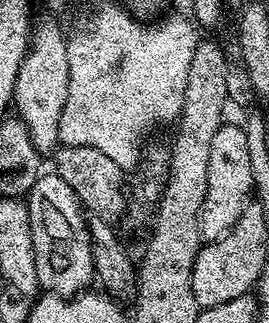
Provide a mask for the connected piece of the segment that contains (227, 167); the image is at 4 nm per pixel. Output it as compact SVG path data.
M225 122L214 134L214 142L210 146L210 162L208 163L208 189L204 195L204 209L200 211L200 235L205 241L220 240L238 222L244 213L250 197L253 195L252 175L250 174L250 149L246 143L246 134L239 123Z

